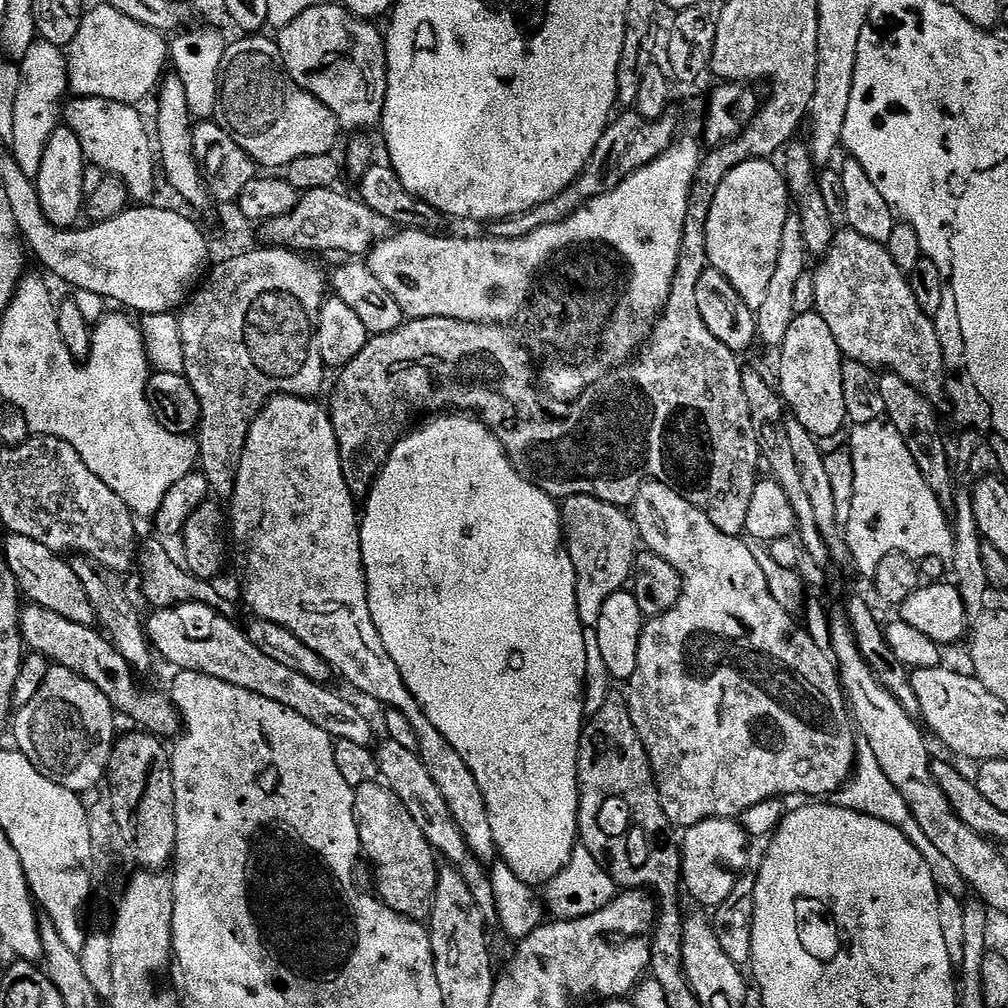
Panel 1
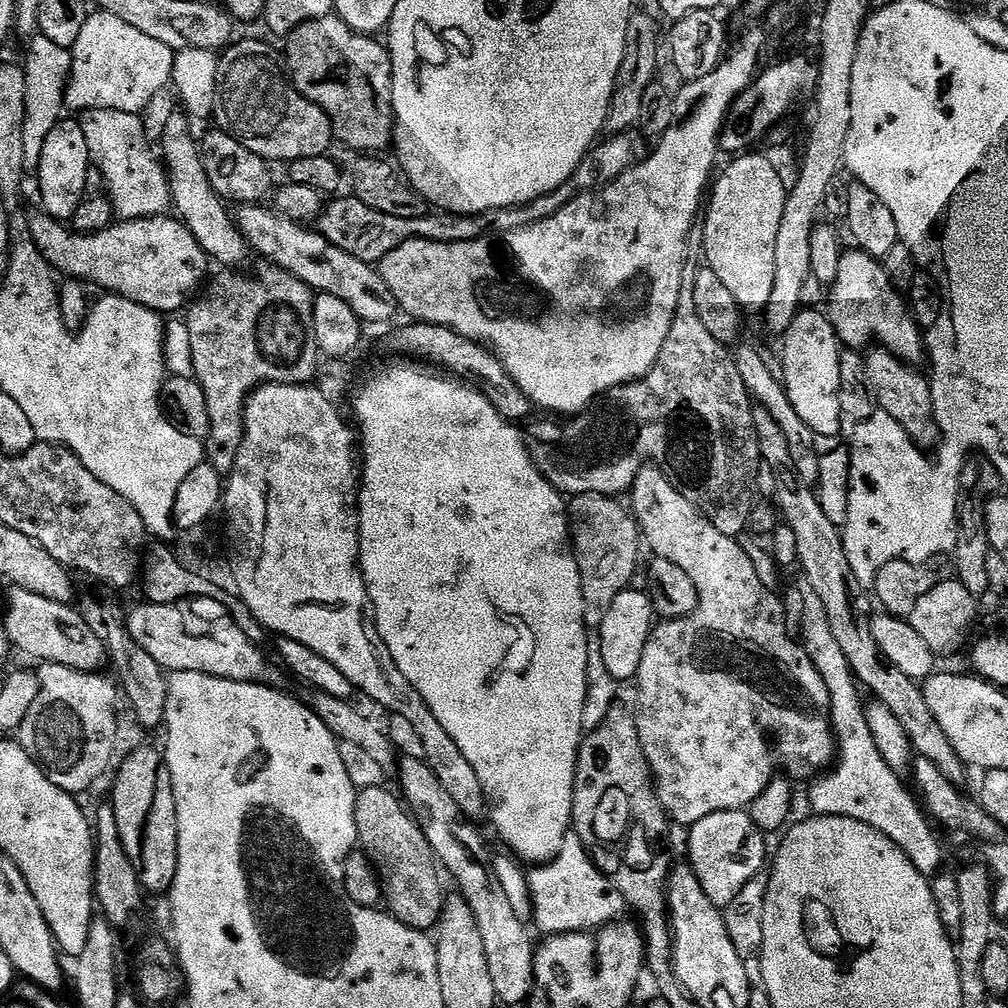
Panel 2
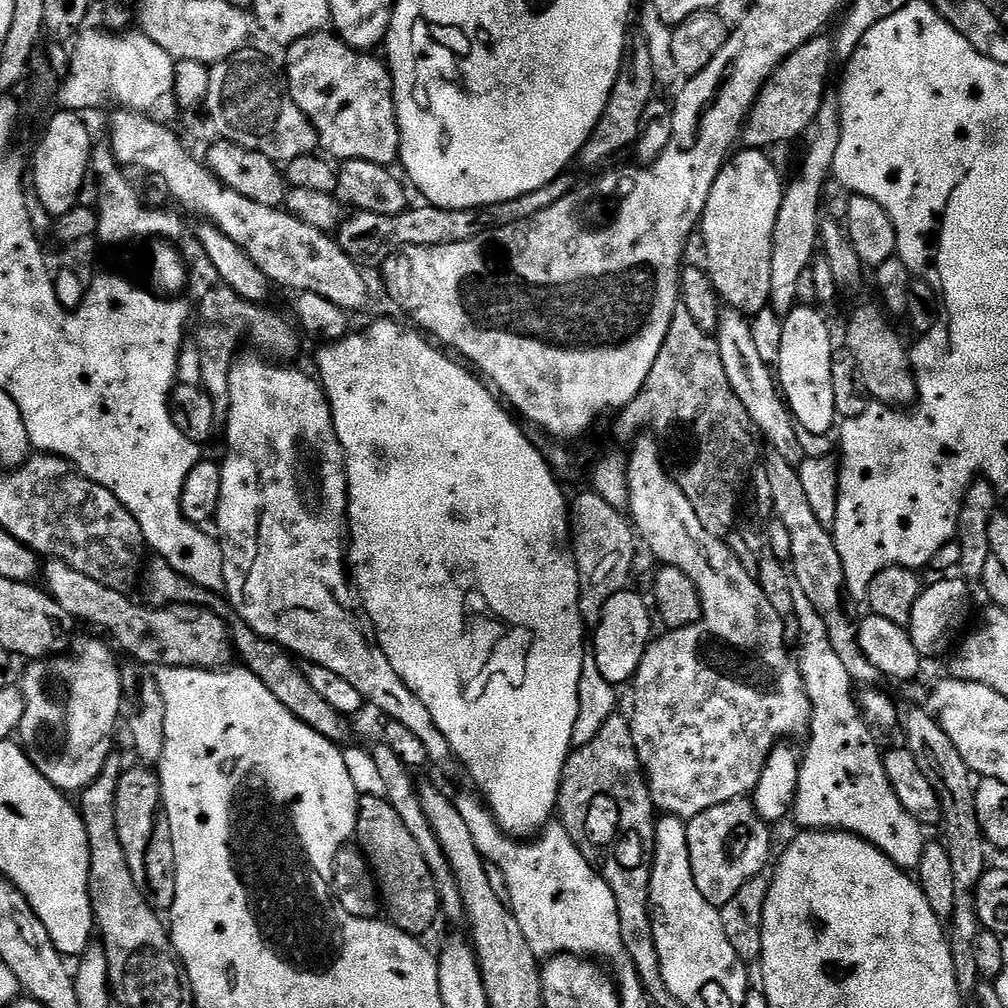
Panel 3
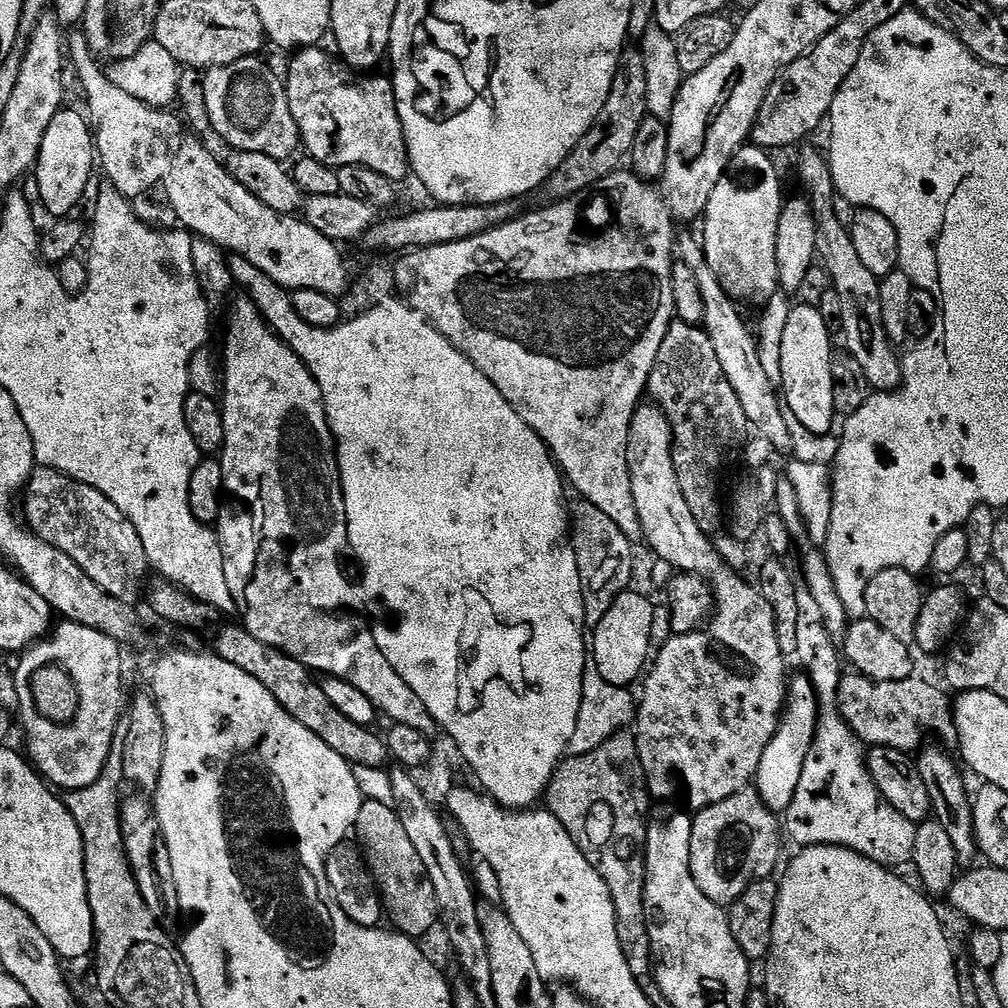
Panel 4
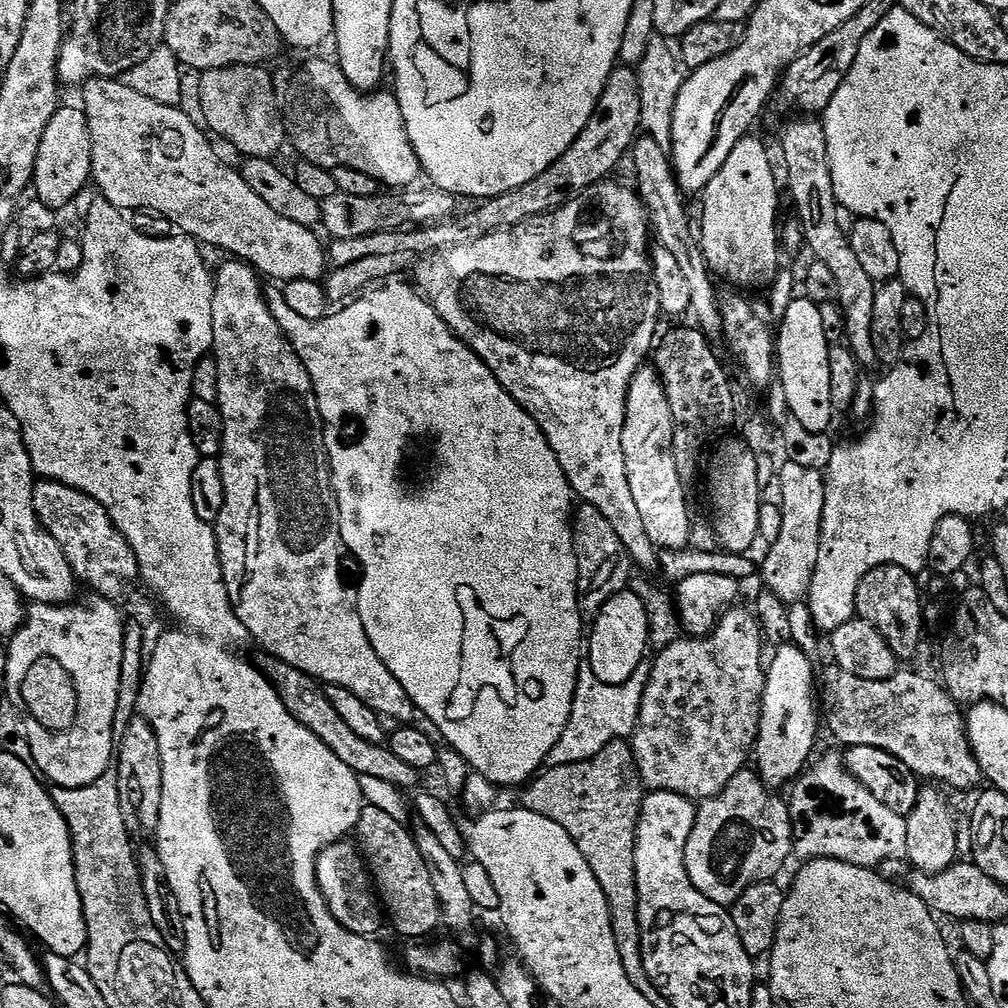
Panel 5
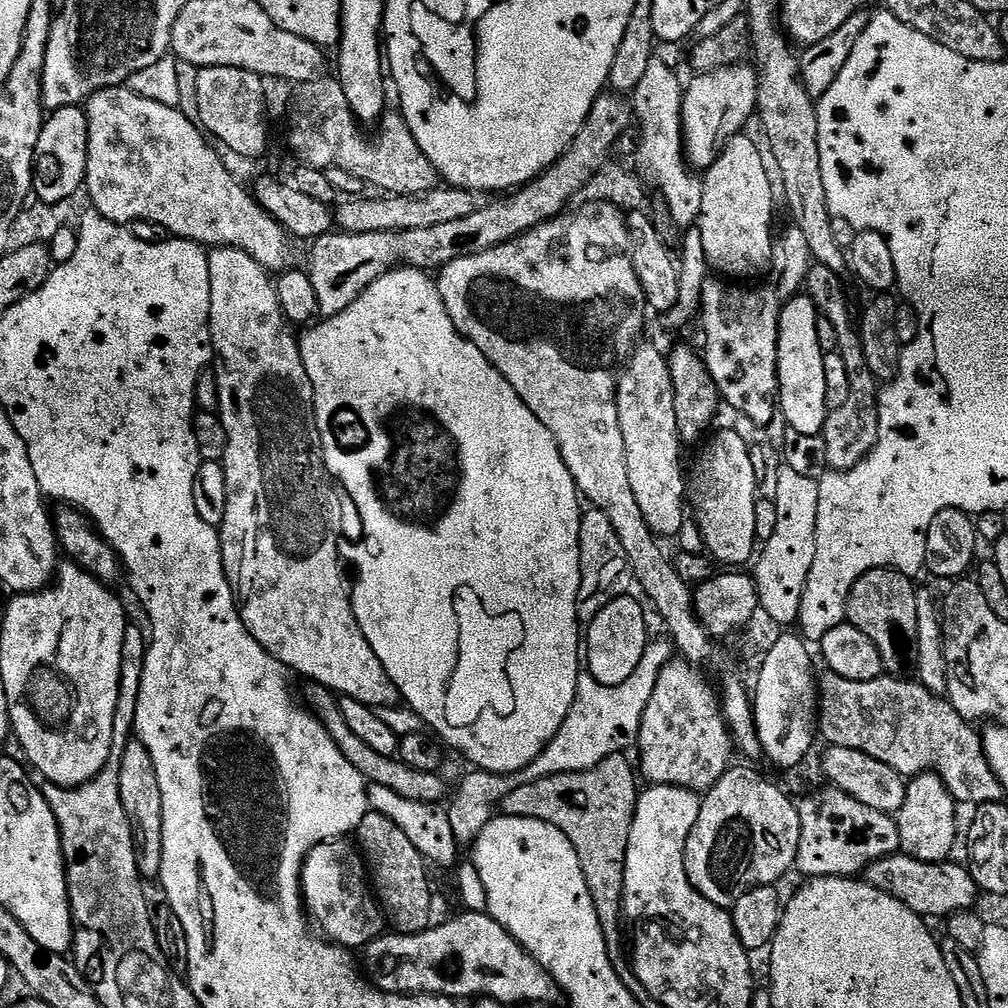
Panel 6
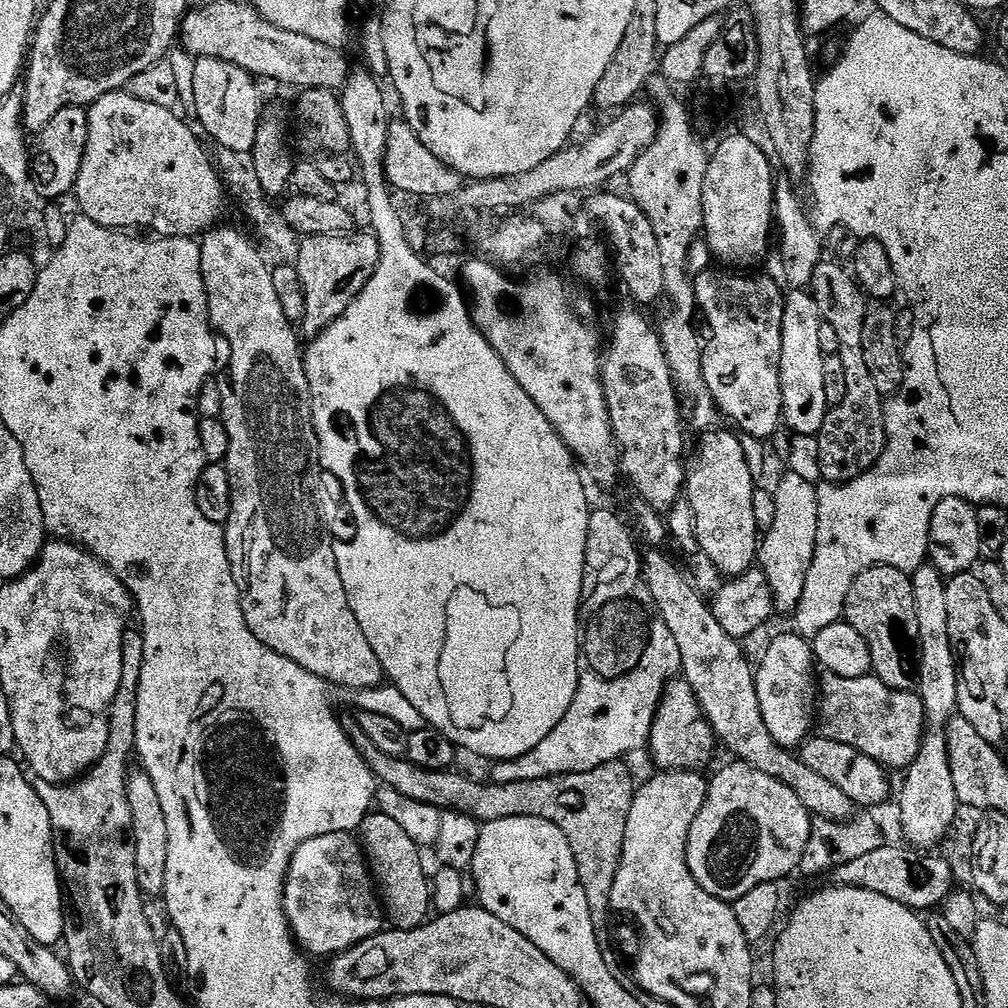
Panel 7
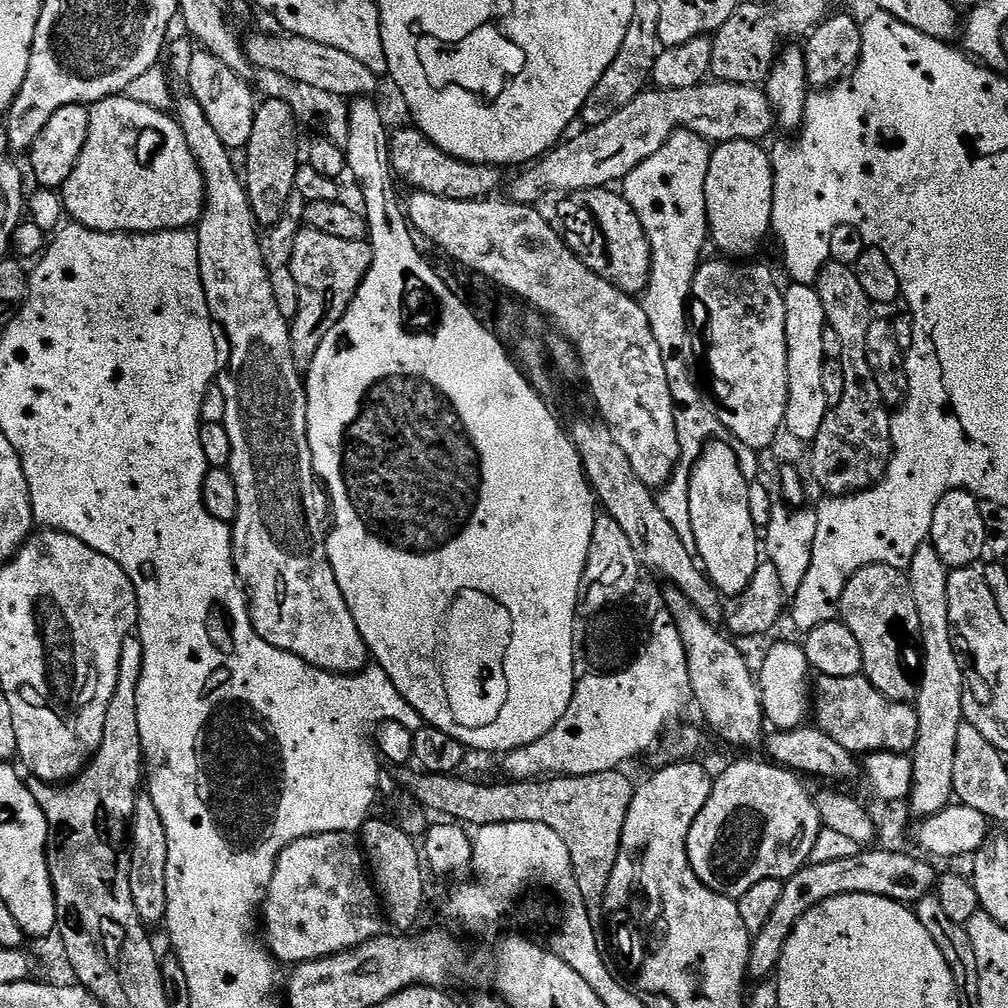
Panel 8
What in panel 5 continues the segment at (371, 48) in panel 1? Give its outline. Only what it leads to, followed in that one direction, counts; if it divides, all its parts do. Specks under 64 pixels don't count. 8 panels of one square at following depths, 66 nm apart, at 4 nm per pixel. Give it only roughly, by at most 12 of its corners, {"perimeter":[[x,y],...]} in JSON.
{"perimeter":[[339,63],[292,80],[290,144],[326,169],[404,190],[422,169],[395,91]]}

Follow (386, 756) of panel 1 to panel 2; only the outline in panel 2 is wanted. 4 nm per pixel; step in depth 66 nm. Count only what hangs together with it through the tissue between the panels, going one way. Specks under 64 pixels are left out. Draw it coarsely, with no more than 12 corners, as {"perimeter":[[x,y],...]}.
{"perimeter":[[427,760],[403,803],[474,913],[497,1001],[531,997],[534,940]]}

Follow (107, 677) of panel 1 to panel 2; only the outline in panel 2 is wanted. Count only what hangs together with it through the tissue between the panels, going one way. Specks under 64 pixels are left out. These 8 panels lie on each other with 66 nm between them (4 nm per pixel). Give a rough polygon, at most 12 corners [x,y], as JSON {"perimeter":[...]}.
{"perimeter":[[12,588],[2,626],[35,662],[99,673],[102,638],[72,604]]}

